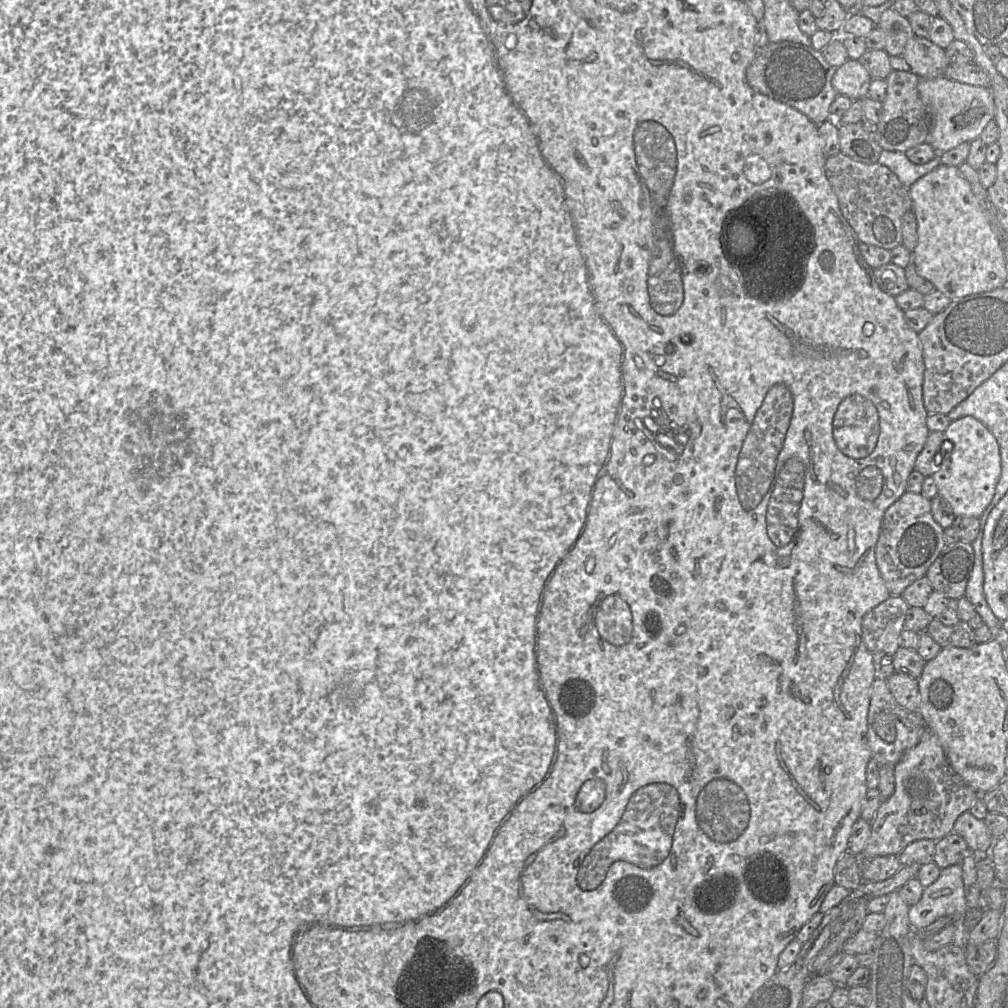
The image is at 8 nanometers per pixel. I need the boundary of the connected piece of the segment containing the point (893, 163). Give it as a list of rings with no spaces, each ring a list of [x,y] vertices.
[[[882,150],[878,162],[888,167],[907,188],[910,188],[916,180],[941,164],[940,155],[941,153],[937,153],[928,163],[917,165],[907,158],[905,152]]]

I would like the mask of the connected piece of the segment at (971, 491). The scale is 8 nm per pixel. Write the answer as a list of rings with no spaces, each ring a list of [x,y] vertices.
[[[972,416],[951,421],[943,434],[944,440],[937,454],[941,463],[941,476],[932,476],[938,489],[938,495],[949,503],[956,517],[979,518],[992,501],[1001,475],[999,444],[987,427]]]

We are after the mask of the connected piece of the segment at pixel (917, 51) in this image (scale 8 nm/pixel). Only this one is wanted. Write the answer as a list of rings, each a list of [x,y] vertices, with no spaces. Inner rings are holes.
[[[916,35],[907,42],[902,56],[910,66],[910,71],[919,78],[942,77],[950,65],[945,49],[929,38]]]

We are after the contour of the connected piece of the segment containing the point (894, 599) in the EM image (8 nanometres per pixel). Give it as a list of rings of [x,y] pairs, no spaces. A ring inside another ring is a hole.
[[[890,595],[864,615],[863,642],[872,655],[875,667],[893,662],[897,650],[901,647],[900,636],[904,630],[908,608],[902,595]]]

